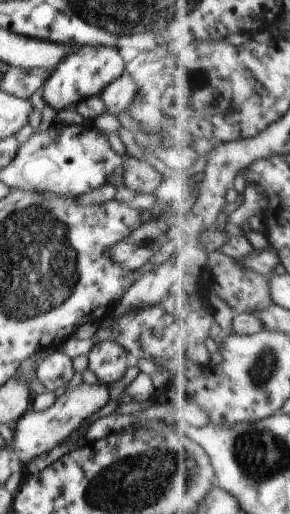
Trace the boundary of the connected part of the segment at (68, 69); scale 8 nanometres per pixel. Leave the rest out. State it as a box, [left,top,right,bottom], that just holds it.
[43,46,126,112]

